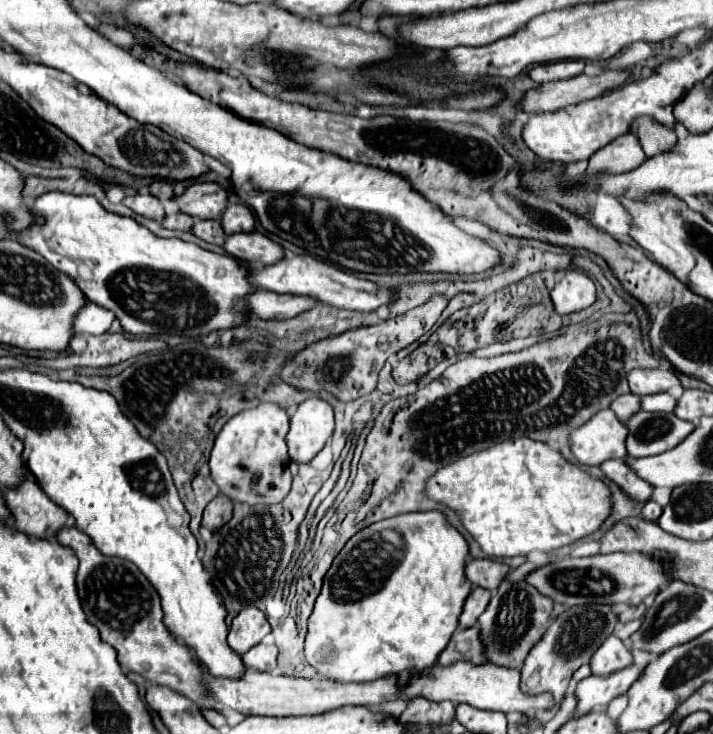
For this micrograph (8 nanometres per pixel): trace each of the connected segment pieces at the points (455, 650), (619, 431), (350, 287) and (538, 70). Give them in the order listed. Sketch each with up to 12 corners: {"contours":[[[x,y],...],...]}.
{"contours":[[[479,625],[457,629],[439,655],[453,661],[483,663]],[[611,409],[571,433],[583,465],[627,457],[627,425]],[[309,255],[253,269],[255,287],[377,311],[393,291]],[[555,61],[535,65],[535,83],[567,79],[583,73],[585,61]]]}

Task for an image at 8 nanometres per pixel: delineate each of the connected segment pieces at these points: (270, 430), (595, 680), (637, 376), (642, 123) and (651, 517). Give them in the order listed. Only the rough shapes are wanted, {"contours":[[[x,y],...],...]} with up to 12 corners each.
{"contours":[[[275,403],[231,417],[209,467],[239,503],[291,489],[287,413]],[[631,665],[609,677],[589,675],[575,687],[577,713],[607,707],[637,681]],[[633,369],[635,395],[653,395],[681,385],[671,369]],[[647,115],[629,127],[647,157],[673,149],[677,133]],[[653,499],[643,507],[643,519],[657,521],[663,513]]]}

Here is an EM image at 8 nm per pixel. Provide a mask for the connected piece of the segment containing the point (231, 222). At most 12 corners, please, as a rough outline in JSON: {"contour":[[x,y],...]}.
{"contour":[[227,205],[221,225],[227,235],[253,231],[245,205]]}

